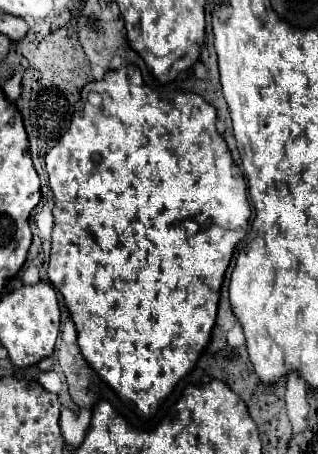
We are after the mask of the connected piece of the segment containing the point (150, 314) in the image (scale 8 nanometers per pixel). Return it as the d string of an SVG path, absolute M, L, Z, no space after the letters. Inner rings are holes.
M123 66L123 68L119 68L119 70L109 70L107 74L105 74L105 78L103 80L99 80L99 82L91 82L91 84L87 84L85 88L83 88L83 92L81 92L81 100L75 104L75 116L73 116L73 120L71 120L71 126L69 126L69 130L63 134L63 138L57 142L57 146L55 148L51 148L49 152L47 152L47 156L45 156L45 160L47 160L47 174L49 174L49 184L51 184L51 190L53 190L53 198L55 198L55 206L53 206L53 216L55 216L55 226L53 226L53 242L51 242L51 260L49 260L49 280L51 280L51 284L63 294L63 298L65 298L65 304L67 304L67 310L69 310L69 314L71 314L71 320L73 320L73 324L75 324L75 328L77 328L77 336L79 336L79 350L81 350L81 354L83 354L83 358L87 360L87 364L99 374L99 378L103 380L103 382L107 382L117 394L119 394L119 398L125 402L125 404L129 404L141 418L153 418L155 414L157 414L157 408L161 406L161 402L173 392L173 388L177 386L177 382L181 380L181 378L185 378L193 368L195 368L195 364L197 364L197 360L199 360L199 356L201 356L201 352L205 350L205 346L209 344L209 338L211 338L211 330L213 330L213 324L215 324L215 316L217 316L217 302L219 302L219 290L221 290L221 284L223 284L223 276L225 276L225 270L227 270L227 266L229 266L229 262L231 262L231 258L233 258L233 252L235 252L235 246L247 236L247 232L249 232L249 218L251 218L251 206L249 206L249 200L247 200L247 182L245 182L245 176L243 176L243 172L239 170L239 166L233 162L233 158L231 158L231 152L229 152L229 148L227 148L227 144L225 144L225 140L223 140L223 136L217 132L217 128L215 128L215 108L213 106L209 106L203 98L199 98L197 94L181 94L175 102L161 102L161 98L157 96L157 92L155 90L151 90L151 88L147 88L145 84L143 84L143 78L141 78L141 72L135 68L135 66ZM91 92L97 92L99 96L101 96L101 106L93 106L93 104L89 104L89 100L87 100L87 96L91 94Z

